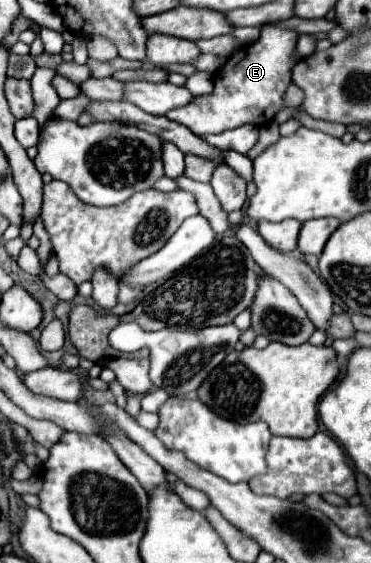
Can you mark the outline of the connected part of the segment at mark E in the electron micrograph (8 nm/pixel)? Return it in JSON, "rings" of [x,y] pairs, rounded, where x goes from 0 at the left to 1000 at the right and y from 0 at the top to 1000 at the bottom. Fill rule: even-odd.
{"rings":[[[706,48],[695,73],[652,83],[631,94],[631,105],[593,119],[577,140],[577,162],[566,169],[523,172],[507,187],[447,201],[453,211],[501,222],[528,240],[598,236],[663,218],[706,226],[739,215],[744,201],[765,190],[765,165],[782,147],[787,108],[782,94],[803,76],[803,59],[755,48]]]}

